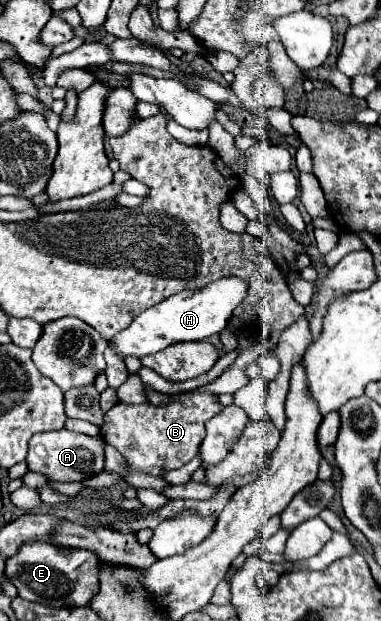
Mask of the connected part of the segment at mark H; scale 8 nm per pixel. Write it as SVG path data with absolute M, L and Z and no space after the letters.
M237 277L229 279L219 279L213 285L207 285L201 291L181 291L175 293L173 297L161 301L159 305L153 305L139 313L133 323L117 333L109 343L115 347L117 355L127 359L127 357L145 357L153 355L173 343L181 341L203 341L215 333L221 333L231 319L233 309L245 299L247 285L245 281L239 281Z

